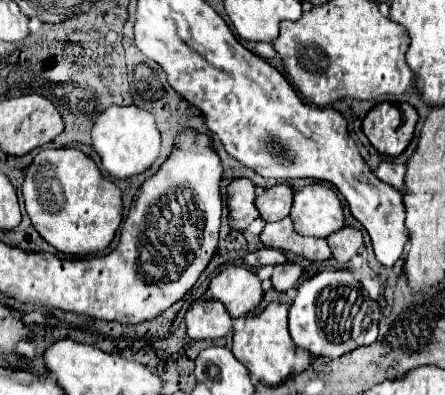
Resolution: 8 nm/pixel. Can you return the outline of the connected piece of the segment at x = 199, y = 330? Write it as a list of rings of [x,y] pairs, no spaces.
[[[198,299],[186,311],[188,337],[198,339],[220,339],[232,331],[232,317],[226,307],[216,299]]]

